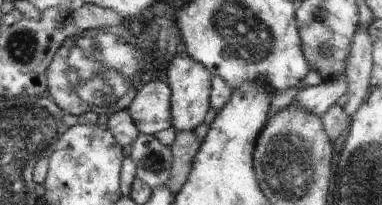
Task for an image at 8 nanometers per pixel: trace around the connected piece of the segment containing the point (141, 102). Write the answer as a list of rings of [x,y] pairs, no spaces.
[[[159,80],[147,82],[136,91],[126,112],[140,134],[154,136],[171,127],[169,100],[170,89]]]

